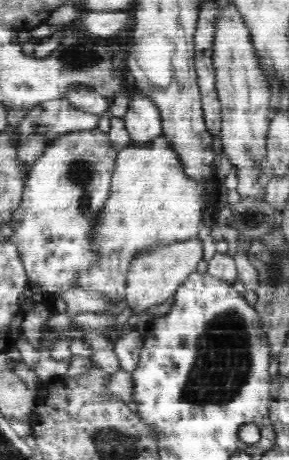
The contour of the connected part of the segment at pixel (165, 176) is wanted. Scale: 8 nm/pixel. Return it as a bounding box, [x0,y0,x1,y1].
[76,135,203,304]

